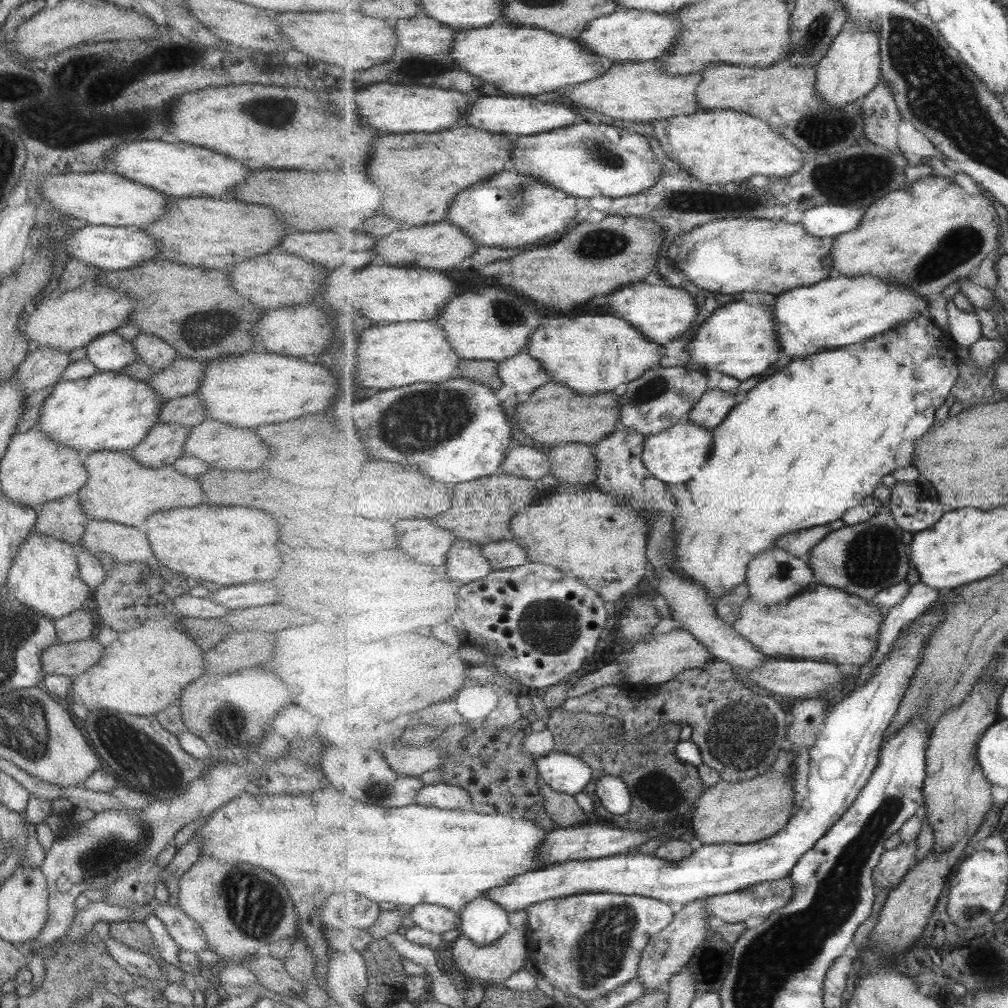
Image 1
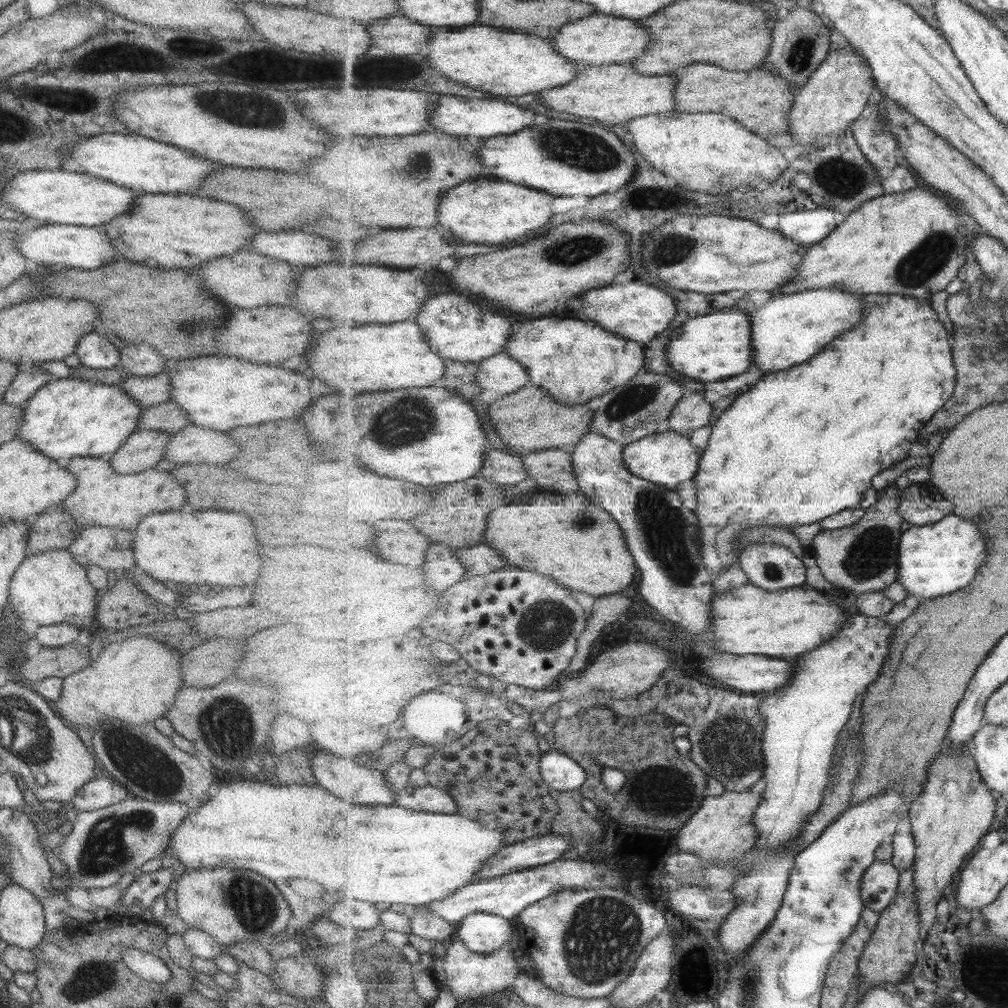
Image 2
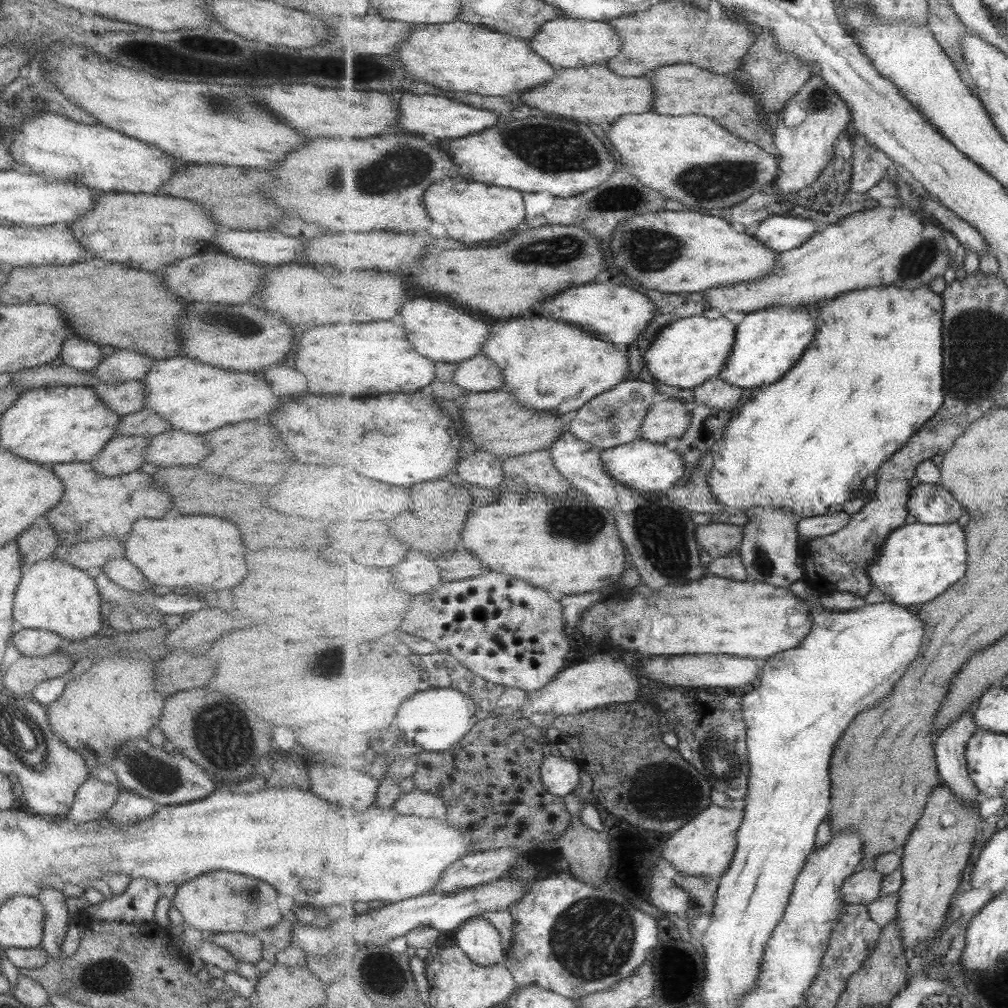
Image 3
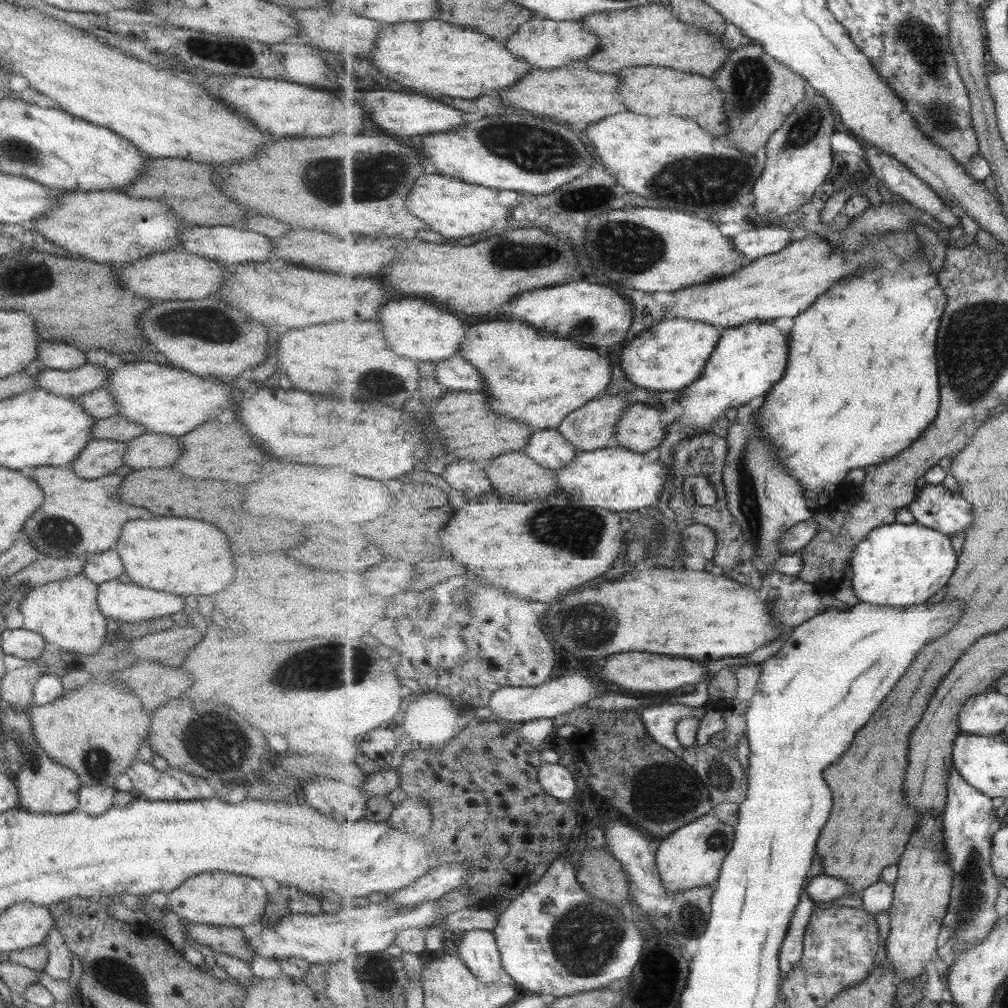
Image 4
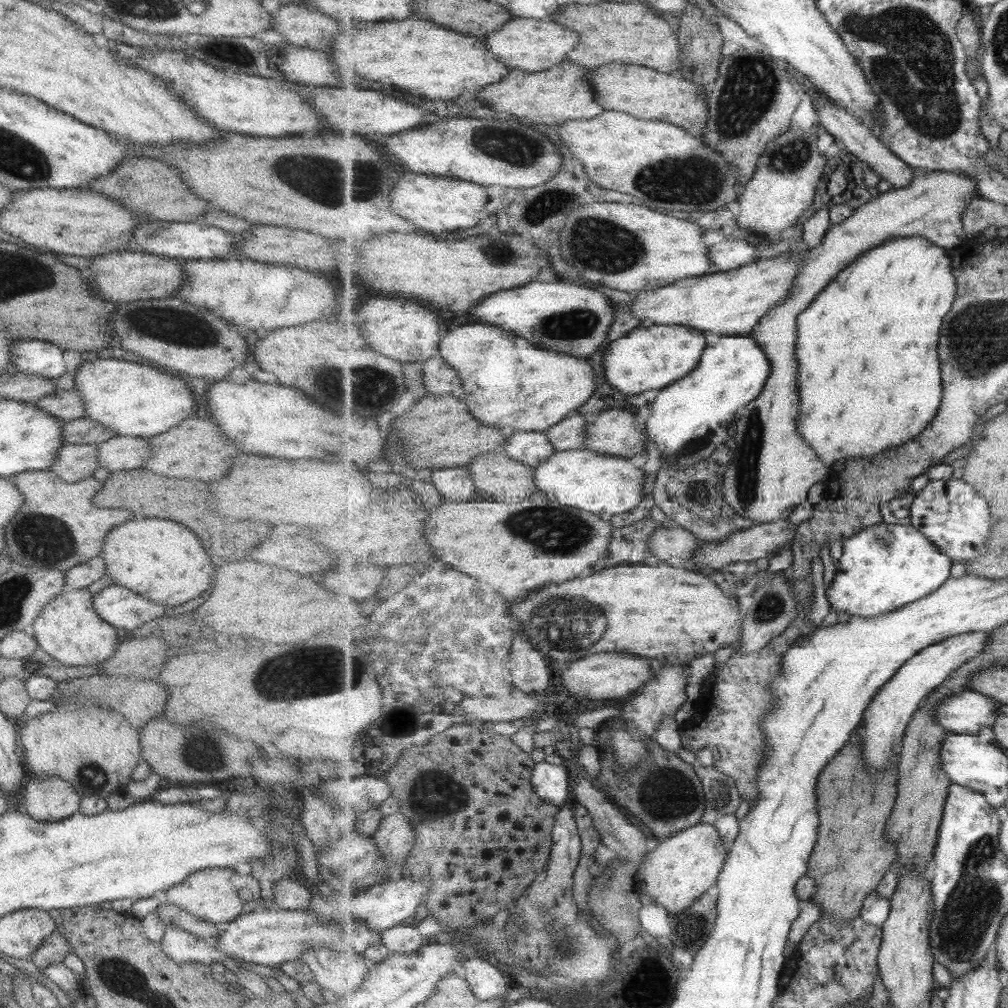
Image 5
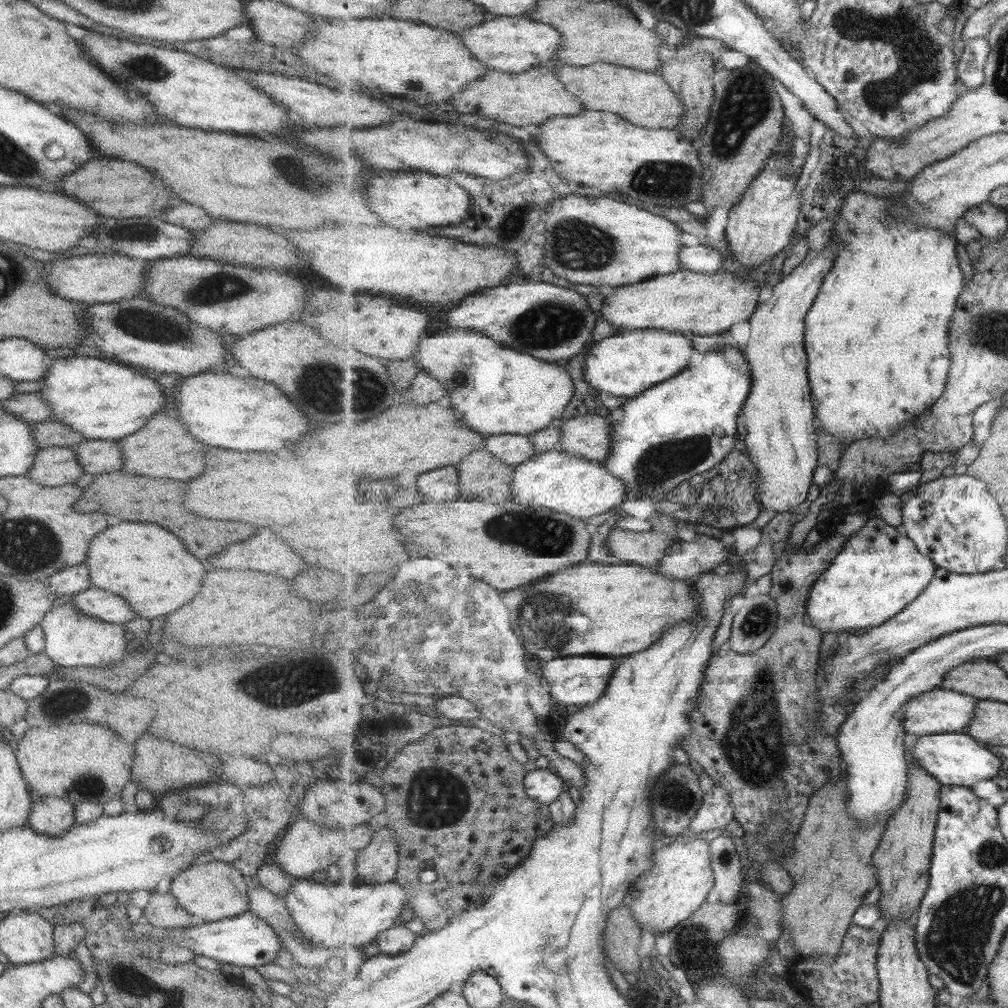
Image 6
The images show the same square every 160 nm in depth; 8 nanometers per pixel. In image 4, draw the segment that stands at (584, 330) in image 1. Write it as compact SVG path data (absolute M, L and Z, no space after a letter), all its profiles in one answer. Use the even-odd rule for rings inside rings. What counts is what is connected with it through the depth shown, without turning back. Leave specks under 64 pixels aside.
M503 320L503 322L485 322L485 324L479 324L479 326L473 326L467 332L464 341L462 342L459 355L464 356L479 372L482 374L482 379L484 384L486 384L485 393L489 395L491 399L491 409L493 409L497 414L500 414L503 418L508 418L509 420L518 420L519 422L526 422L534 430L541 431L542 429L557 429L559 425L562 424L562 420L575 410L586 406L587 403L596 400L597 398L604 396L607 393L608 386L611 382L611 356L607 358L599 351L586 346L586 344L579 344L578 342L573 342L572 340L559 339L549 335L549 333L543 333L531 326L524 324L522 321L517 320Z

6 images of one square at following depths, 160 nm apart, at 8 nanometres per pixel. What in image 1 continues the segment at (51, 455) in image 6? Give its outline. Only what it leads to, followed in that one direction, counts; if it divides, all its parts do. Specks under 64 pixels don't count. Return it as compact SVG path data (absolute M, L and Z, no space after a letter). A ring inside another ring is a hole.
M156 422L131 449L130 457L145 468L161 468L171 465L182 454L182 444L189 427L179 424Z

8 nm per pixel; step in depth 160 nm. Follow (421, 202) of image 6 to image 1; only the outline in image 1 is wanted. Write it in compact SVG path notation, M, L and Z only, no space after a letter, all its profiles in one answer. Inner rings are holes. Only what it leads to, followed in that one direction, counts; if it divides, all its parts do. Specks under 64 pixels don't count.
M497 173L493 178L462 190L451 203L446 221L458 226L474 242L484 246L529 246L541 238L557 238L577 216L577 197L521 173Z

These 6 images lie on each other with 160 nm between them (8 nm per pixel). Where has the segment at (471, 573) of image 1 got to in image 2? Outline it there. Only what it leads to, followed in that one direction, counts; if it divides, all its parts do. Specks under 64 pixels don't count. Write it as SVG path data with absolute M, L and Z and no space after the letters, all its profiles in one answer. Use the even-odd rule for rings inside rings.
M431 544L426 550L426 560L423 566L424 581L429 588L434 588L441 594L456 582L468 578L455 551L445 547L445 544Z

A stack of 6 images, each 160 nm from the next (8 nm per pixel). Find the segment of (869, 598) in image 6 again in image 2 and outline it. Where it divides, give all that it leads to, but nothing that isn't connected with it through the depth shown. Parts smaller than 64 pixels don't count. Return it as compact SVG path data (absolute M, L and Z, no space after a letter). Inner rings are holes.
M955 514L935 524L907 526L898 550L897 582L920 601L957 592L974 581L978 568L986 561L986 548L987 540L977 526Z

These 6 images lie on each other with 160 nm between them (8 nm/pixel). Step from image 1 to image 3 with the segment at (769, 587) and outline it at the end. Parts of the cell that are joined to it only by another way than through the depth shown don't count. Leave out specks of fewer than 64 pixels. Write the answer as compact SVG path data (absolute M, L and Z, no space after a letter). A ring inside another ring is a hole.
M755 505L743 511L748 521L743 525L744 539L739 551L748 568L750 580L787 588L795 580L805 579L805 572L797 565L801 545L798 524L802 518L787 509L771 505Z

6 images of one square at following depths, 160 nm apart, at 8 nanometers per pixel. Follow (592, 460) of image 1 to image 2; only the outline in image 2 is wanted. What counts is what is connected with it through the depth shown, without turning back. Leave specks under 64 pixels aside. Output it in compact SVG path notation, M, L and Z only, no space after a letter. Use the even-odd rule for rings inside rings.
M561 450L535 452L522 458L528 478L545 490L559 490L563 494L580 492L574 473L572 454Z

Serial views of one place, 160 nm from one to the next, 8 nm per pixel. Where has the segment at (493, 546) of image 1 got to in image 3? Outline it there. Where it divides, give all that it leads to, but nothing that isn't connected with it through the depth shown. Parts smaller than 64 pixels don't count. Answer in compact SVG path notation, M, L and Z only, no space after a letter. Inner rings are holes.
M463 547L438 555L436 563L441 569L443 583L469 580L488 571L487 566L476 554Z

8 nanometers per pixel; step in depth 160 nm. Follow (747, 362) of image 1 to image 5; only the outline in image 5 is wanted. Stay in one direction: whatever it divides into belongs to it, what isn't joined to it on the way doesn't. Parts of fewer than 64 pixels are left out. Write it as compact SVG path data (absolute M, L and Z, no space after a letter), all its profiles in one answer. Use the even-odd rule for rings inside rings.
M656 325L635 328L630 335L613 342L605 350L605 374L611 383L623 394L641 394L645 390L661 390L685 378L698 367L707 340L703 332L687 326Z

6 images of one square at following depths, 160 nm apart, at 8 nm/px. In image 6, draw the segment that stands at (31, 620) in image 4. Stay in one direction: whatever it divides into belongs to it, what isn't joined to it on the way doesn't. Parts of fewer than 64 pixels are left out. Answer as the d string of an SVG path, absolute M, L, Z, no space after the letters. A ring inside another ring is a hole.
M70 601L49 609L40 620L40 627L44 653L59 667L111 668L126 656L127 642L122 625L81 614Z

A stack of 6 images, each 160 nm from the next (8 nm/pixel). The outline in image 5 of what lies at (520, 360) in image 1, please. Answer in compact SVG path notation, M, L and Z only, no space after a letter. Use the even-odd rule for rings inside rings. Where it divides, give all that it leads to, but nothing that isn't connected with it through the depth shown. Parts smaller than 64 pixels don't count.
M435 355L421 363L424 367L424 385L428 396L443 396L444 394L451 394L455 398L465 396L459 375L442 356Z

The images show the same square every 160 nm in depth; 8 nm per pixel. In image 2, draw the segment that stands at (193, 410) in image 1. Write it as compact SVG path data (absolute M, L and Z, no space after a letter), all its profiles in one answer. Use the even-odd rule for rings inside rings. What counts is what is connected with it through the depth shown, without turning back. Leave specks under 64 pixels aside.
M170 401L143 409L138 416L138 430L161 430L169 434L176 433L188 424L186 414Z

